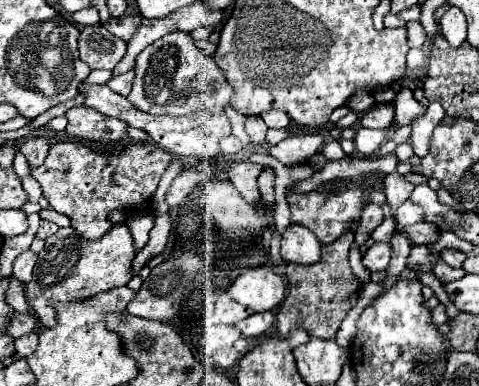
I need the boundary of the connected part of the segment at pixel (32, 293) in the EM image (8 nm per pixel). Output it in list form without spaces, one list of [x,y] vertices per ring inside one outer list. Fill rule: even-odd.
[[[114,223],[112,229],[96,239],[84,241],[72,227],[58,229],[46,239],[44,249],[38,253],[36,269],[32,281],[24,287],[26,299],[32,305],[44,327],[56,325],[56,307],[54,303],[66,303],[74,299],[88,299],[96,293],[108,291],[112,287],[128,285],[134,277],[132,261],[136,257],[134,237],[126,223]]]

